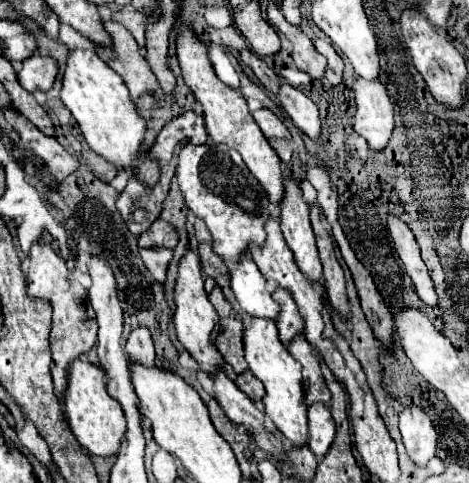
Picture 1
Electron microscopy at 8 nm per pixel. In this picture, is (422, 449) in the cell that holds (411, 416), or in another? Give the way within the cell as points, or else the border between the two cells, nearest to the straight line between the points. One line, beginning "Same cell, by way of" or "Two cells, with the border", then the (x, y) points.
Same cell, by way of (414, 433)

